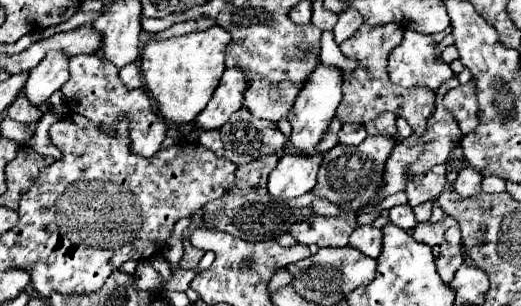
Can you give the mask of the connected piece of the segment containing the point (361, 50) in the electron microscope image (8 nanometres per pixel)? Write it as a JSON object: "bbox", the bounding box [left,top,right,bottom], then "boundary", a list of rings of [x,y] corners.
{"bbox":[336,23,434,133],"boundary":[[[362,23],[360,31],[344,41],[340,45],[344,57],[348,59],[356,59],[358,67],[352,73],[342,73],[342,103],[336,109],[336,117],[346,123],[346,121],[354,121],[354,123],[368,123],[374,117],[378,117],[384,111],[390,111],[398,117],[404,117],[408,121],[408,125],[414,129],[414,133],[424,133],[426,129],[426,121],[434,111],[434,93],[428,91],[428,87],[400,87],[394,85],[388,79],[388,71],[386,71],[386,59],[392,47],[396,47],[402,41],[402,27],[398,23],[388,23],[388,25],[376,25],[370,27],[368,23]]]}

